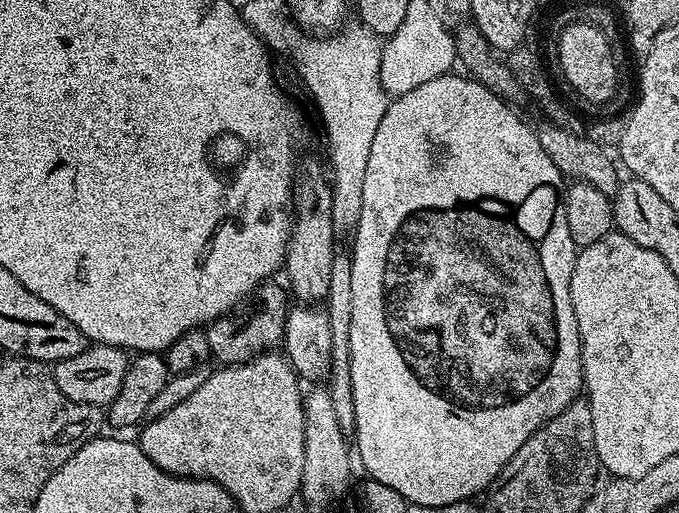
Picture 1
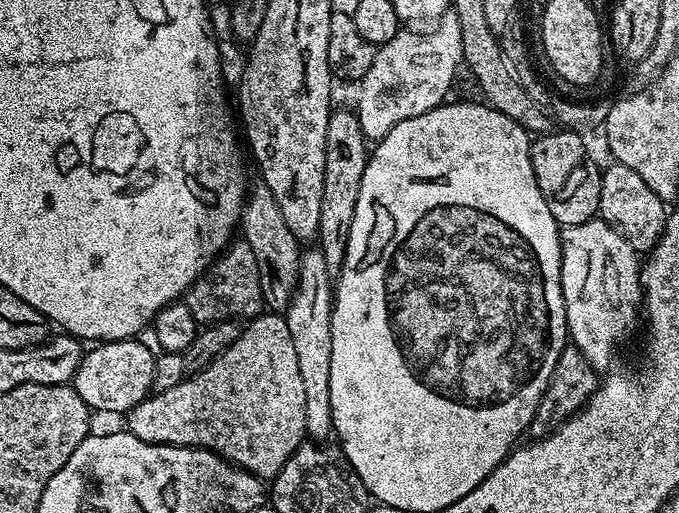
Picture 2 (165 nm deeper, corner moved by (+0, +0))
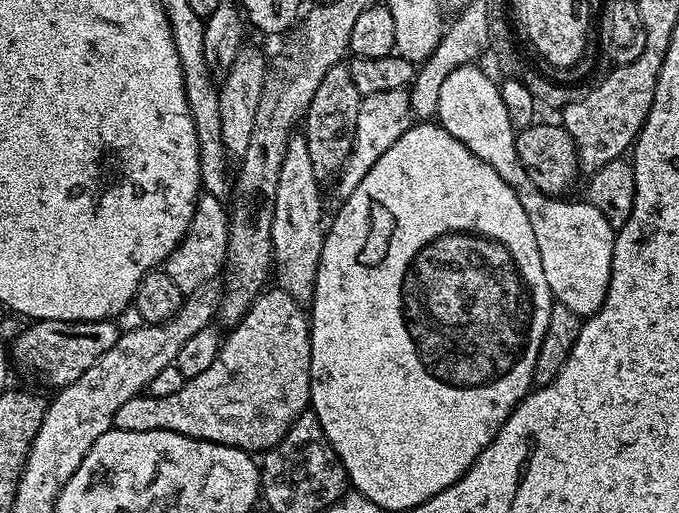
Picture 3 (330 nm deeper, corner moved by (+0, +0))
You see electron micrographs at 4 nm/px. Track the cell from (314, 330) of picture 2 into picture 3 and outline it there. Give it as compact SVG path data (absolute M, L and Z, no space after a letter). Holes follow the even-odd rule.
M293 134L288 137L288 145L286 146L286 154L282 158L282 171L278 174L278 194L274 198L274 226L272 227L272 254L274 257L274 272L280 275L278 280L279 287L284 288L290 293L295 300L308 302L312 299L312 294L316 290L316 271L318 270L318 262L322 254L322 246L324 245L324 234L326 231L325 221L320 221L324 216L324 208L320 205L320 188L321 181L317 180L314 174L314 166L310 162L310 150L308 149L308 140L302 134Z

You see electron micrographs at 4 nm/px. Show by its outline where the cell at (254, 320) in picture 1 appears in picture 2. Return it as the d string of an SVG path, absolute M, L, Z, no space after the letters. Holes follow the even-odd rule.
M236 238L213 260L212 265L184 293L182 302L190 306L197 325L217 324L229 318L255 318L265 311L262 286L258 278L258 262L254 250L243 238Z

